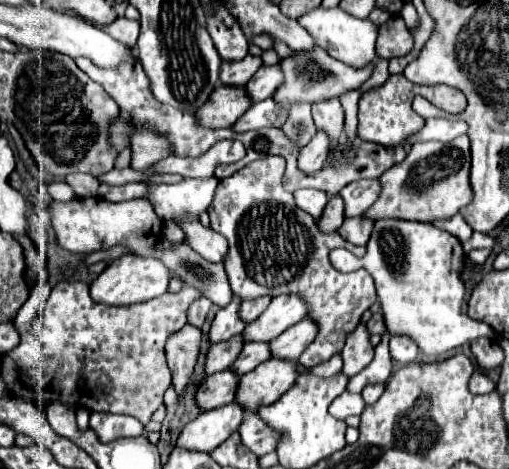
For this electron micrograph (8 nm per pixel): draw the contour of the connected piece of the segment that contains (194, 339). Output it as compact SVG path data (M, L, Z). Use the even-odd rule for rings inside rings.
M185 324L179 332L171 334L167 340L167 362L173 374L173 388L181 396L191 382L191 374L197 364L199 346L201 346L201 330Z

